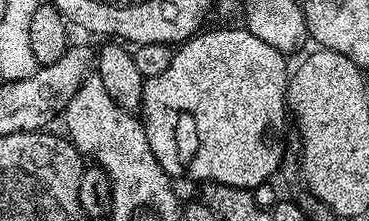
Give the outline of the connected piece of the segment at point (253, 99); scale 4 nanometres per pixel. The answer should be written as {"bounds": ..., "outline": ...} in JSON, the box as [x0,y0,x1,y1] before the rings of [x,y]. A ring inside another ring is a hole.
{"bounds":[139,27,290,189],"outline":[[[221,27],[218,31],[205,29],[194,35],[193,38],[186,39],[174,50],[171,65],[167,65],[167,69],[163,69],[159,77],[145,80],[139,115],[145,124],[147,141],[151,145],[151,153],[155,153],[155,161],[159,161],[162,169],[174,180],[194,179],[194,184],[197,185],[218,183],[219,185],[254,189],[270,182],[274,178],[272,175],[281,167],[281,158],[285,155],[285,119],[287,123],[287,88],[290,77],[287,67],[285,71],[286,56],[280,51],[271,49],[271,45],[267,45],[264,41],[259,41],[259,37],[255,37],[248,29],[238,27]]]}

